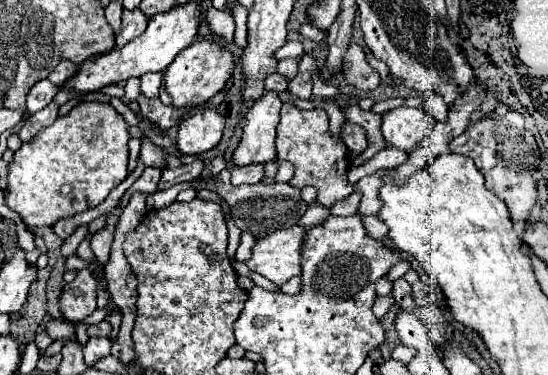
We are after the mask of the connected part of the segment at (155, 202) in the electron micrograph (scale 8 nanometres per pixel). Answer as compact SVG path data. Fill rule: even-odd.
M191 182L175 184L175 186L169 188L169 190L159 190L159 192L155 192L155 194L149 194L149 198L147 198L147 210L169 206L171 202L175 202L175 196L177 196L181 190L185 190L185 188L191 188Z

